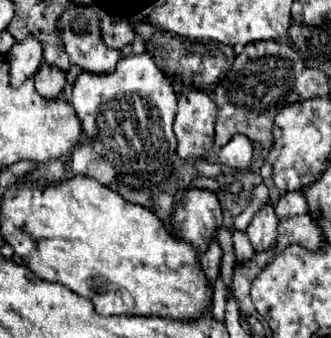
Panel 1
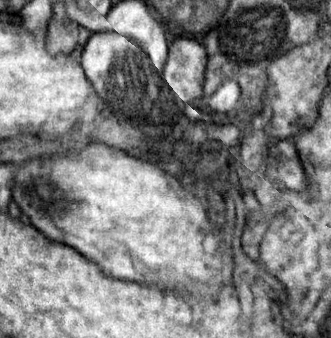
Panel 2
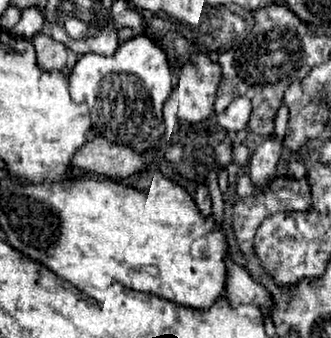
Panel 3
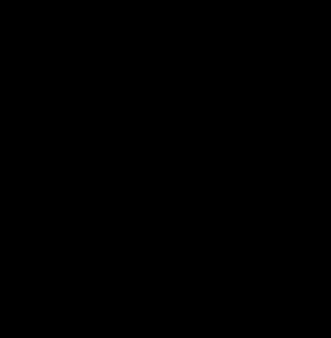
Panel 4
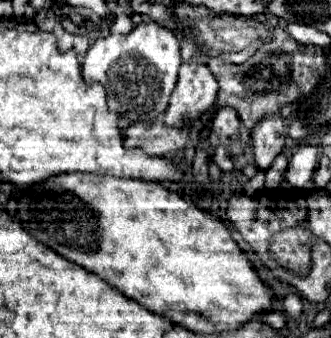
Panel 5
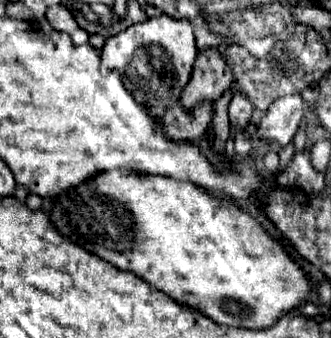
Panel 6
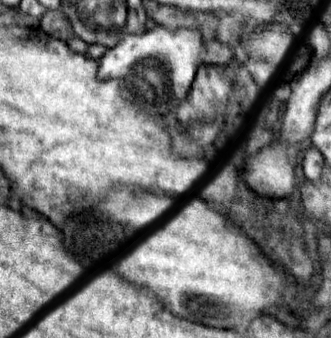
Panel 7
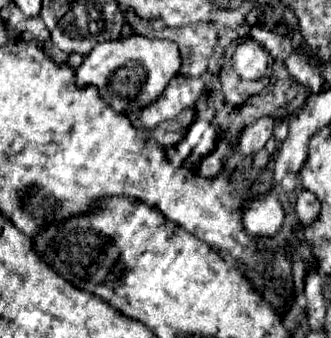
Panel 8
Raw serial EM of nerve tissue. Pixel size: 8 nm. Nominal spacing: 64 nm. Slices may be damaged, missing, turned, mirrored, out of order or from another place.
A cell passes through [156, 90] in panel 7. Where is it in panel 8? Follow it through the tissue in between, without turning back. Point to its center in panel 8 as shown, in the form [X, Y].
[131, 74]

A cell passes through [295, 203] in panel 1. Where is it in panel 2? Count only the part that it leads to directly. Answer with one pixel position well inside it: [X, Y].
[284, 150]

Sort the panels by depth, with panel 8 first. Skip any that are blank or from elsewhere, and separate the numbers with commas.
8, 7, 6, 5, 3, 2, 1

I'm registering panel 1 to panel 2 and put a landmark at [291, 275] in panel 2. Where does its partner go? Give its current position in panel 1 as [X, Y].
[283, 312]

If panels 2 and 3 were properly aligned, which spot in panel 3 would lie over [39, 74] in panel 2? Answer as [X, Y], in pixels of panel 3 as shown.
[24, 94]

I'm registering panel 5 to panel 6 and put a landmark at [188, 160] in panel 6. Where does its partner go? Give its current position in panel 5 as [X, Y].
[170, 167]

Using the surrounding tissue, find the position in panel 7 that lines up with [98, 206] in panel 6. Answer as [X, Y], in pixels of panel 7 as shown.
[94, 224]

